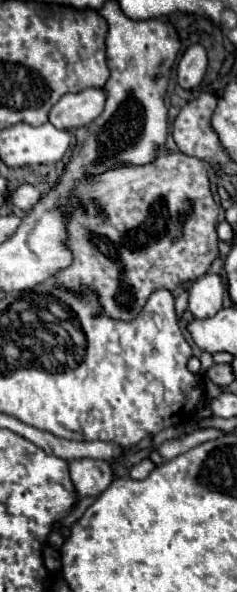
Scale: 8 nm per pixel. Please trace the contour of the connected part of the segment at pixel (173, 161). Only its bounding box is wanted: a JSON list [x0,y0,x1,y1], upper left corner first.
[55,149,219,319]

